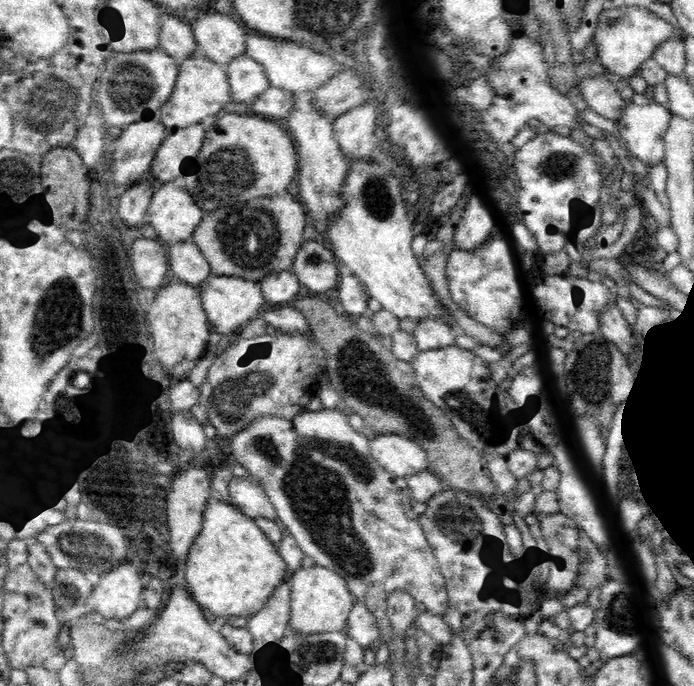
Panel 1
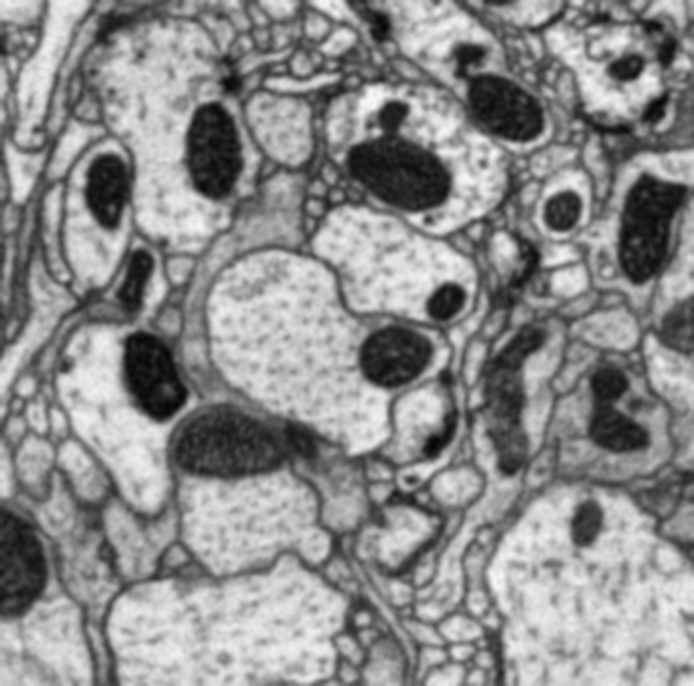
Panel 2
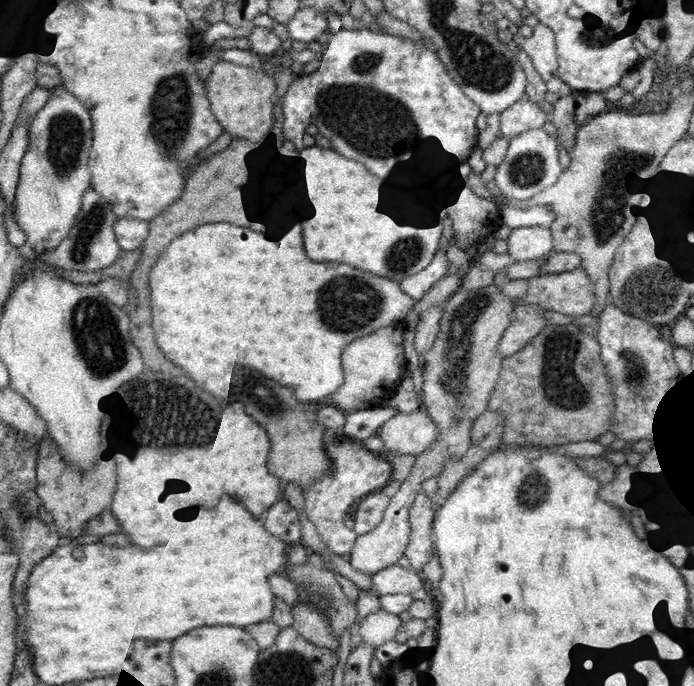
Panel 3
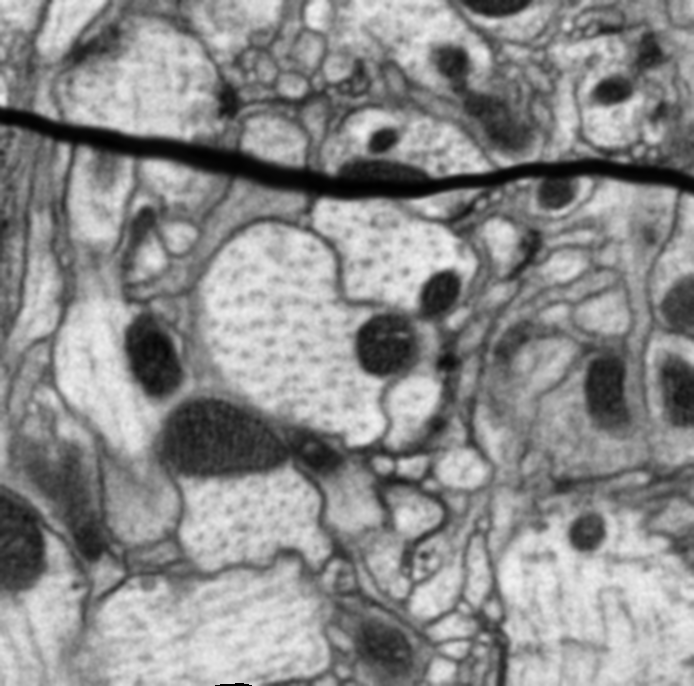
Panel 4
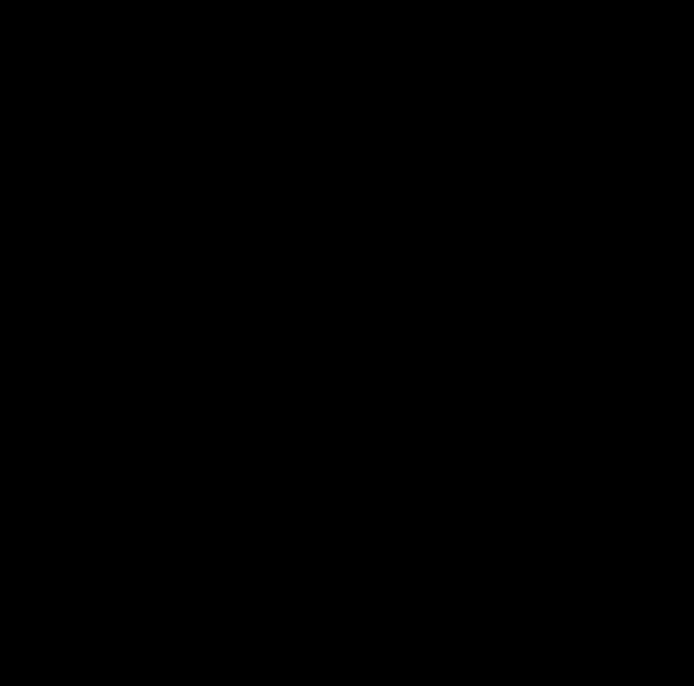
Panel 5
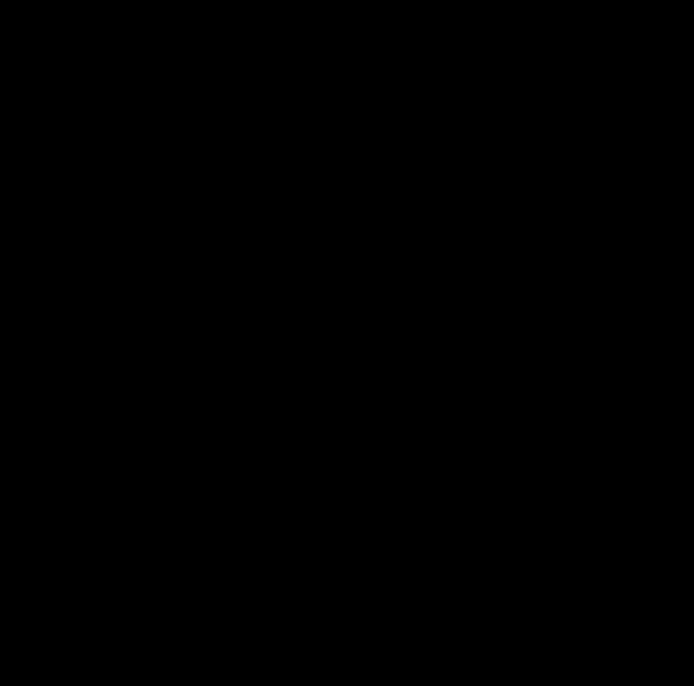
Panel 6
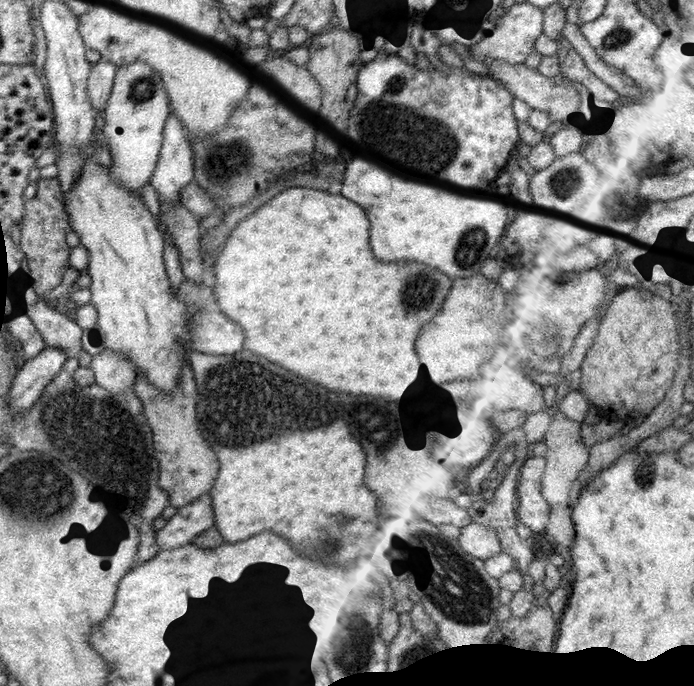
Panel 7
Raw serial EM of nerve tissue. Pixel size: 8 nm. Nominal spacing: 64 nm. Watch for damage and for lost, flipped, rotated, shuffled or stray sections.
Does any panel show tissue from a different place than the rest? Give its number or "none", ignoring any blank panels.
1

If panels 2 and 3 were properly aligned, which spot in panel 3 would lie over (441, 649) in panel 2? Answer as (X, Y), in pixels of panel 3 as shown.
(379, 598)

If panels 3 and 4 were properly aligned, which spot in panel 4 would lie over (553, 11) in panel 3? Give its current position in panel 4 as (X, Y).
(573, 63)

